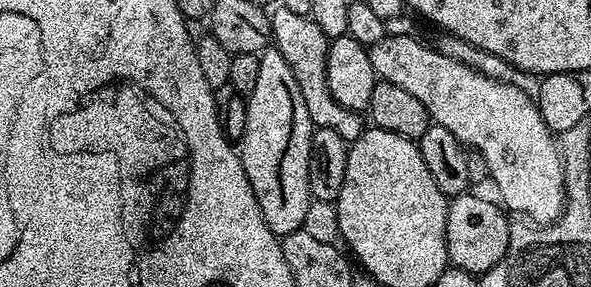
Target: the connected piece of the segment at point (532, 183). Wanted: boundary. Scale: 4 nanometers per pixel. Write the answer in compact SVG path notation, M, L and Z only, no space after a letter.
M391 32L375 45L369 46L369 51L377 80L396 83L396 87L401 87L415 99L420 99L433 124L452 131L452 135L456 135L458 142L465 145L467 150L484 155L484 163L490 172L489 180L494 181L502 196L501 204L511 214L519 213L530 220L527 222L538 227L552 225L561 217L566 208L566 184L560 145L555 134L545 125L537 100L527 90L490 78L472 66L465 66L456 59L438 53L437 48L430 46L429 49L424 42L417 41L406 33Z

